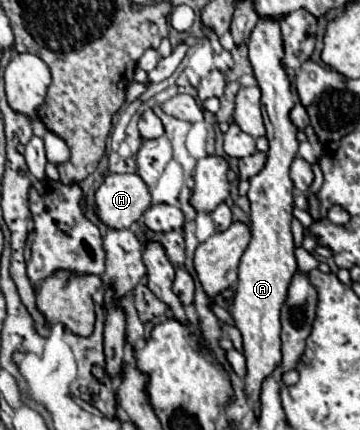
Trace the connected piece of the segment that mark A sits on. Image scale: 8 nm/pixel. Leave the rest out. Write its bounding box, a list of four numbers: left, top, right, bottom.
[231,17,299,413]

